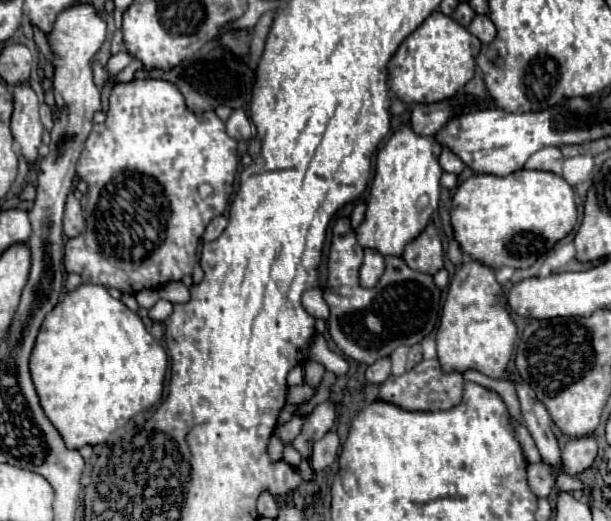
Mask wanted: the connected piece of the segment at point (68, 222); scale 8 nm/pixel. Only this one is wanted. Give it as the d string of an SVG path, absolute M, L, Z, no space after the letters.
M70 193L66 201L66 211L64 211L64 235L66 237L76 237L84 231L84 215L80 201Z

